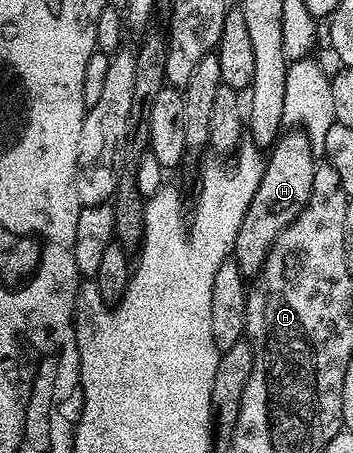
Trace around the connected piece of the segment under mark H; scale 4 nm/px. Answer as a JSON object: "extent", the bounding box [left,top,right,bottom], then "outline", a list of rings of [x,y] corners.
{"extent":[231,127,319,279],"outline":[[[300,127],[286,128],[273,142],[267,153],[265,170],[261,172],[259,187],[235,235],[231,257],[241,269],[242,277],[252,279],[260,273],[265,257],[281,232],[301,214],[303,207],[307,207],[318,164],[319,157],[313,152],[311,139]]]}

